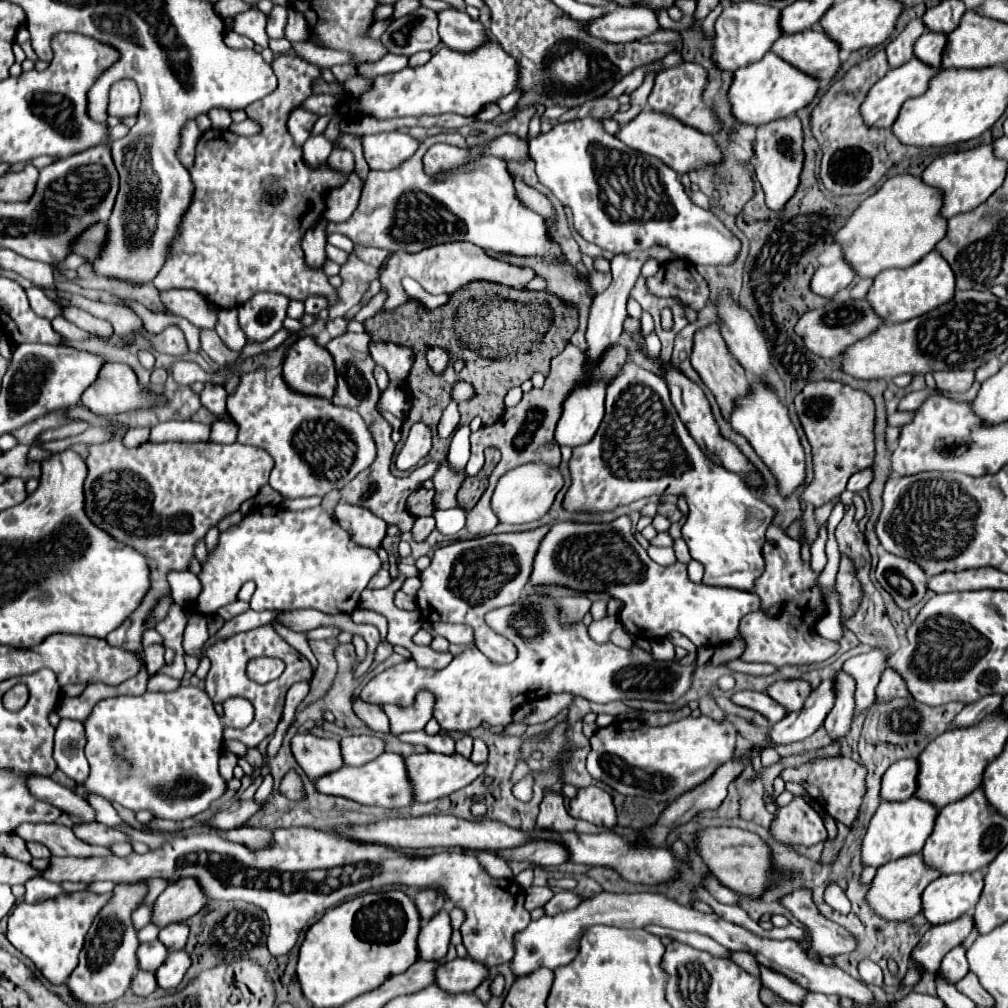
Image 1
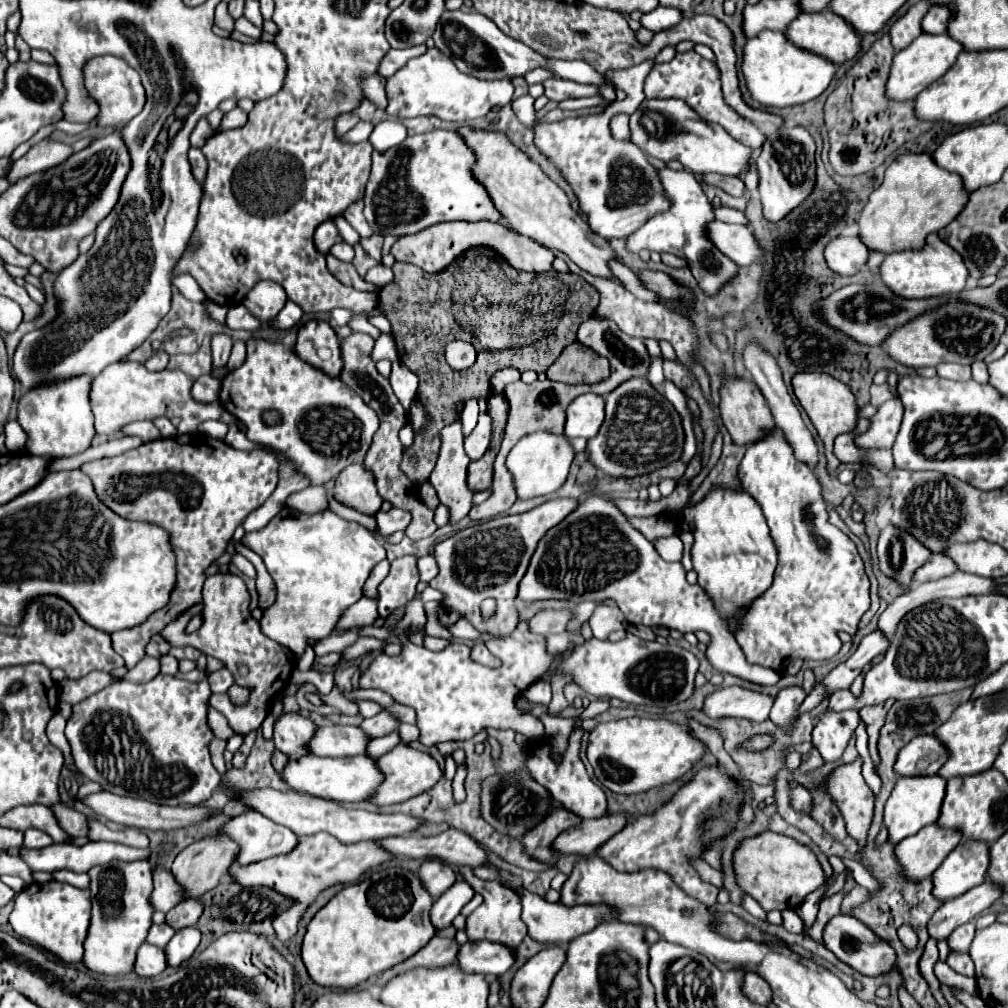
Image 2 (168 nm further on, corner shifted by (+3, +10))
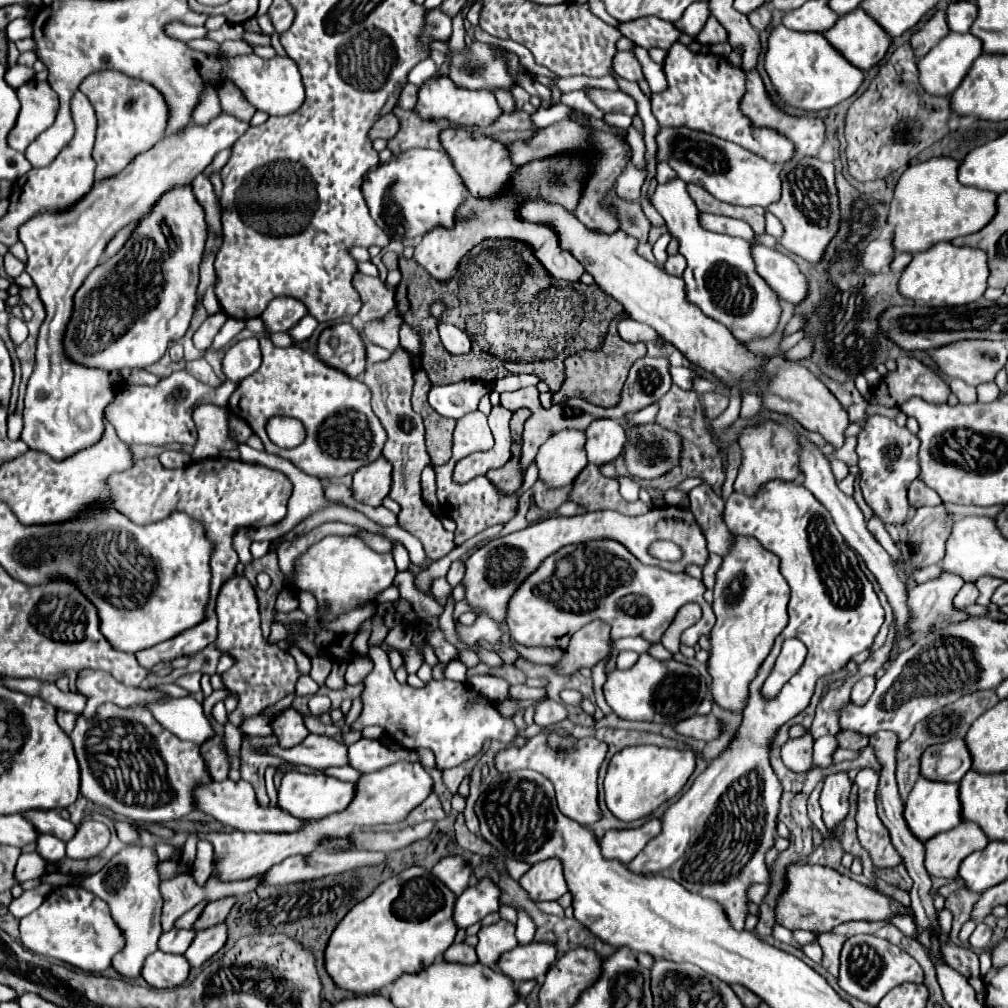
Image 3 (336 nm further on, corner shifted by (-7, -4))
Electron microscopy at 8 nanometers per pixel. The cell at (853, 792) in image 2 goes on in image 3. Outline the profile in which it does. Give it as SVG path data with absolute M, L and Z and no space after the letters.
M870 768L858 772L858 838L868 850L876 868L894 868L902 864L900 854L890 842L890 834L882 826L876 814L876 788L878 774Z

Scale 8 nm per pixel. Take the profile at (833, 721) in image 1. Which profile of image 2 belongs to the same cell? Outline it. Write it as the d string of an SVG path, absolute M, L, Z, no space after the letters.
M826 710L818 724L812 730L812 744L820 750L824 760L838 760L854 734L858 726L858 712L856 710L844 710L844 712L834 712Z

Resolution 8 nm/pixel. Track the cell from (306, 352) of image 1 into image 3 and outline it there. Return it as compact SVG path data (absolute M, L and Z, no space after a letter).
M348 322L326 328L318 338L318 358L352 378L362 376L366 366L366 348L360 330Z

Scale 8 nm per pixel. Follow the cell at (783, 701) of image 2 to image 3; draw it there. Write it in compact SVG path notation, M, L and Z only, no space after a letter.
M806 734L802 738L788 740L782 746L782 762L786 768L790 768L796 774L810 772L814 762L812 762L812 736Z

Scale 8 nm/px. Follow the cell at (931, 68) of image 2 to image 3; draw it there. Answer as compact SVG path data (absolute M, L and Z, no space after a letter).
M950 32L946 38L942 38L924 58L918 60L918 68L920 68L920 84L928 94L950 94L954 92L960 82L964 80L964 76L968 74L972 62L982 54L982 42L976 36L970 36L970 32L966 34L958 34L958 32Z

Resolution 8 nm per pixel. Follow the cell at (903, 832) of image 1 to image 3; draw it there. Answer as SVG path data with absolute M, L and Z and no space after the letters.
M920 776L918 782L914 784L908 800L906 800L904 818L906 818L906 824L910 826L912 834L926 842L932 836L958 826L962 822L960 812L962 812L962 806L960 806L960 798L958 798L958 784L934 782L934 780L926 780L926 778Z

